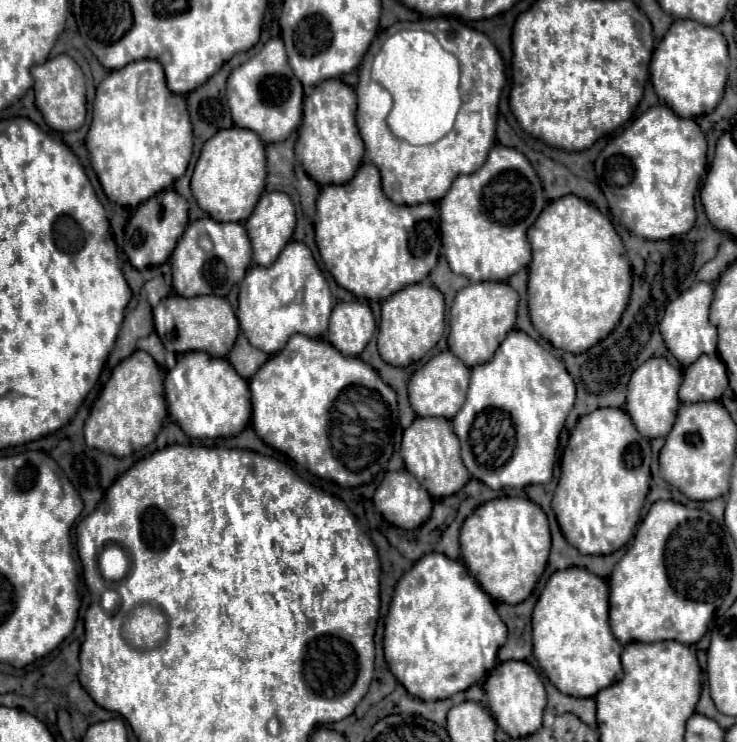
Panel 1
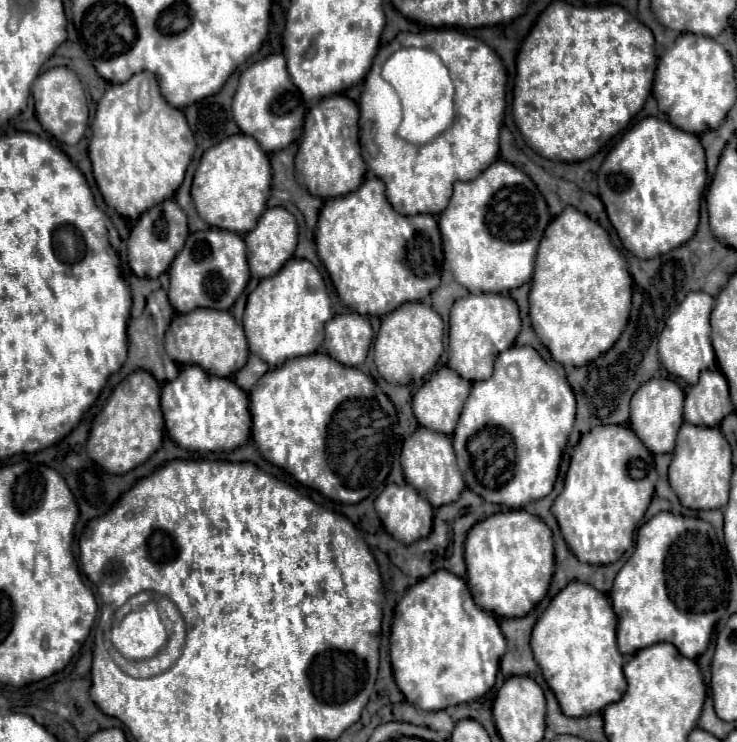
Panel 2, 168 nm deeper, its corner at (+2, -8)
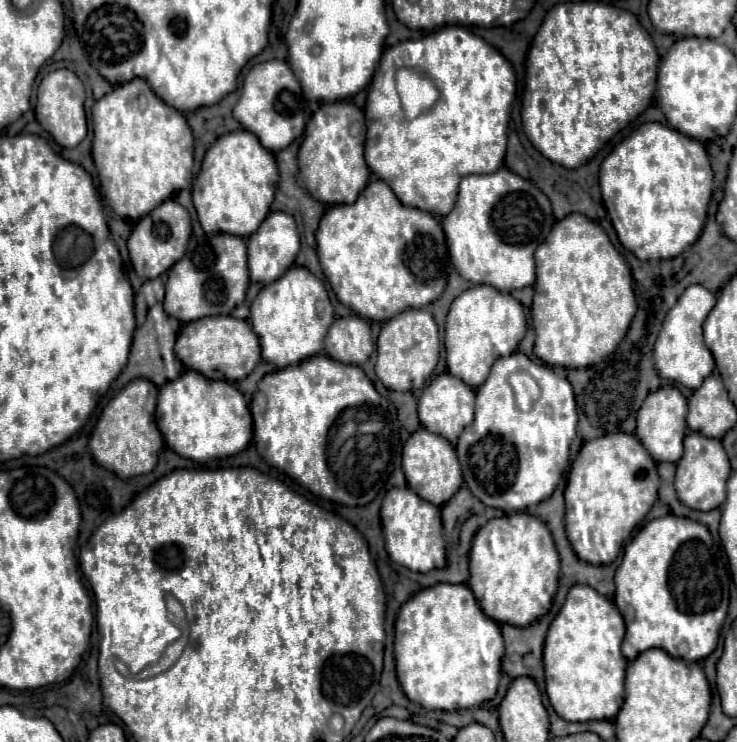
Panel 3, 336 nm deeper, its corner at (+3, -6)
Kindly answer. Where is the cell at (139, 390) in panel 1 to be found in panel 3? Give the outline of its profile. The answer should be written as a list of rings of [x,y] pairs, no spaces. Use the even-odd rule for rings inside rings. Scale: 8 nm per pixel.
[[[133,379],[115,399],[109,401],[89,439],[91,455],[103,469],[115,473],[119,479],[153,471],[159,451],[163,449],[163,437],[155,425],[155,405],[157,387],[147,379]]]

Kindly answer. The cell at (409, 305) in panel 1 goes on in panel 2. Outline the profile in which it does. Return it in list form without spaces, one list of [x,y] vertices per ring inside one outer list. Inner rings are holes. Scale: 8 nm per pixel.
[[[412,301],[400,305],[394,313],[384,315],[380,331],[374,341],[374,363],[378,373],[398,385],[408,385],[412,381],[424,379],[438,363],[444,347],[442,347],[442,317],[432,309],[432,305],[422,301]]]

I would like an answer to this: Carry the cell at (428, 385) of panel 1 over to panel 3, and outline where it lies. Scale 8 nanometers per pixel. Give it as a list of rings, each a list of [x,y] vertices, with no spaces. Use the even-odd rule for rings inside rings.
[[[449,373],[437,375],[419,399],[419,419],[423,427],[429,429],[431,433],[445,437],[453,445],[457,443],[461,431],[473,423],[473,415],[475,415],[475,391]]]

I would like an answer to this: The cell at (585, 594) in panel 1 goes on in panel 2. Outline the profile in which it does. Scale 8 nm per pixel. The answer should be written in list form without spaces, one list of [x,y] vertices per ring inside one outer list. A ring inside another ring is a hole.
[[[570,581],[564,589],[560,589],[552,597],[550,605],[546,607],[546,611],[534,625],[530,647],[532,647],[536,663],[542,669],[542,675],[548,687],[554,691],[560,703],[560,709],[570,717],[584,717],[584,715],[600,713],[606,705],[618,701],[626,691],[626,681],[622,673],[624,659],[616,645],[616,617],[614,617],[610,599],[608,595],[596,591],[588,583]]]

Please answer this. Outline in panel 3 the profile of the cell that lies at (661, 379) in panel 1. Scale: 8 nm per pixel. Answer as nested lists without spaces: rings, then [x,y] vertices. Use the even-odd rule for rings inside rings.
[[[659,387],[657,391],[651,391],[645,399],[641,411],[637,413],[637,437],[643,443],[643,447],[653,455],[657,463],[677,463],[683,455],[683,437],[687,433],[685,427],[685,415],[687,415],[687,399],[681,395],[677,387]]]

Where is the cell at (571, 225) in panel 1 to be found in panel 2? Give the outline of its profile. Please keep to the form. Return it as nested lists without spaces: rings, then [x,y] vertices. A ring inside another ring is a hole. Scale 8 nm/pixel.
[[[566,207],[556,219],[550,221],[546,233],[542,235],[536,253],[536,265],[528,301],[530,301],[532,327],[542,345],[554,357],[554,361],[558,361],[560,365],[582,367],[598,359],[614,345],[614,341],[618,341],[630,315],[632,277],[628,273],[624,257],[612,245],[608,231],[600,227],[596,221],[592,221],[588,215],[580,213],[578,209]]]

